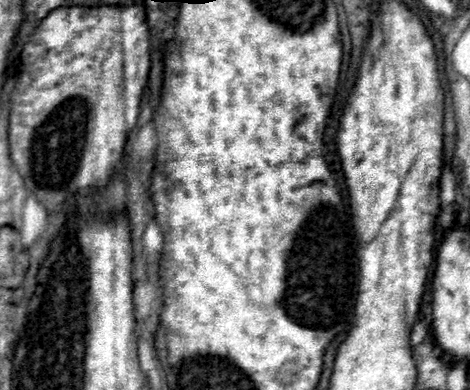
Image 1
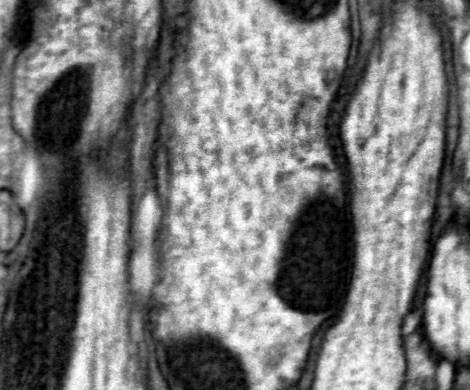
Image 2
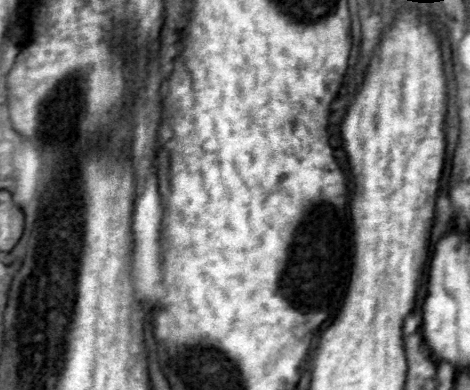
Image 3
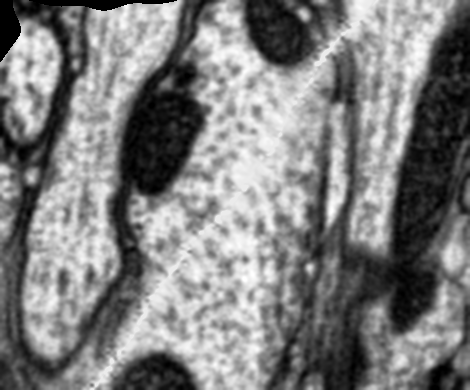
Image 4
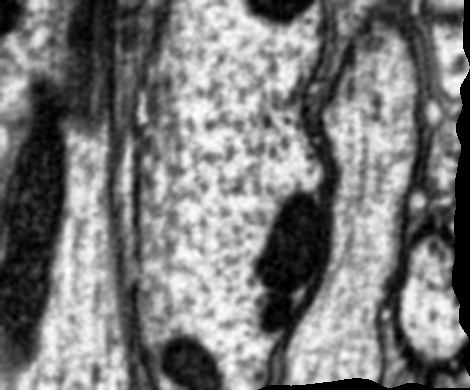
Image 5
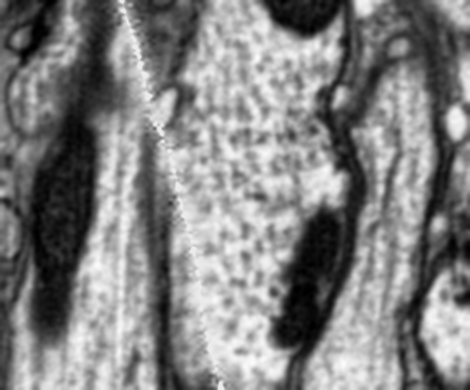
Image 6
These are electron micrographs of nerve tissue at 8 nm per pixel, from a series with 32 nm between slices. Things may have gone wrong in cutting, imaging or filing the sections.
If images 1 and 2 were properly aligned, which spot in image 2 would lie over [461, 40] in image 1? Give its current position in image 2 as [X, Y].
[469, 33]

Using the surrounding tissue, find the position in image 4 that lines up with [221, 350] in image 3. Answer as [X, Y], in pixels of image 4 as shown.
[266, 59]

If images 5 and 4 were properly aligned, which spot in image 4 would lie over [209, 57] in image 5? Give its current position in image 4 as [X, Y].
[235, 322]

